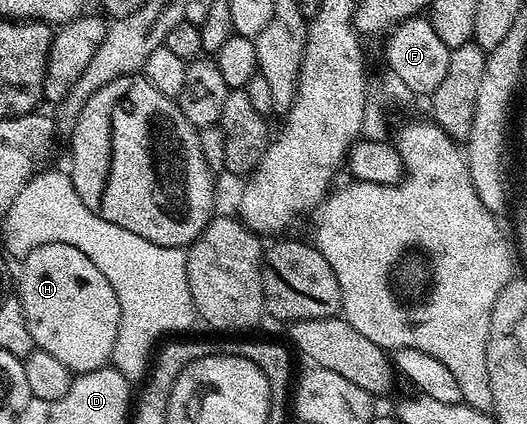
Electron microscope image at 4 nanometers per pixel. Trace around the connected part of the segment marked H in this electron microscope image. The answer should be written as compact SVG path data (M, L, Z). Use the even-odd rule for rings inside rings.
M50 242L30 250L21 264L24 265L20 272L18 268L18 295L26 314L26 327L30 330L30 338L34 338L36 348L58 358L58 362L74 374L105 367L112 359L114 338L118 338L120 329L118 298L114 294L114 286L106 282L106 274L102 274L102 270L98 270L98 266L94 266L82 250L62 242Z

